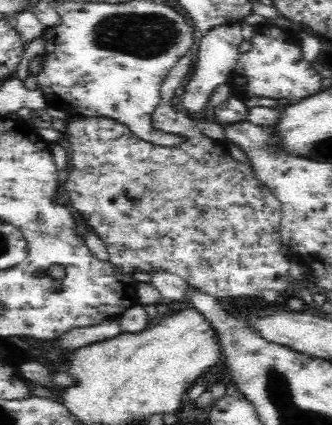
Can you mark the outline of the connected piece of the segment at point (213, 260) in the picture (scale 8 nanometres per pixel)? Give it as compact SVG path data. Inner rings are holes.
M181 56L179 61L174 65L174 68L169 70L168 76L164 78L164 82L161 84L161 102L156 106L156 110L152 114L152 125L154 125L154 128L164 131L164 133L172 133L184 137L184 142L180 146L158 146L153 142L143 141L142 138L134 136L134 133L130 132L130 129L126 128L126 125L120 124L120 121L106 117L82 118L70 116L67 123L65 123L65 133L54 128L39 128L36 131L47 142L62 140L63 138L67 142L67 146L72 148L70 154L72 168L64 184L66 194L71 197L74 210L84 218L84 224L92 228L103 240L109 252L108 261L121 273L132 275L135 271L140 270L151 274L156 269L162 269L184 278L190 288L206 291L207 294L221 300L232 300L235 297L242 296L260 297L262 290L278 290L282 292L291 286L292 280L288 270L290 270L293 260L287 259L282 253L282 237L280 234L281 202L271 193L271 190L266 185L263 185L255 177L250 165L236 161L234 157L231 157L223 142L206 137L200 128L196 126L192 118L186 116L186 112L183 112L179 108L174 90L179 86L184 86L184 83L192 72L190 68L192 68L192 56Z

